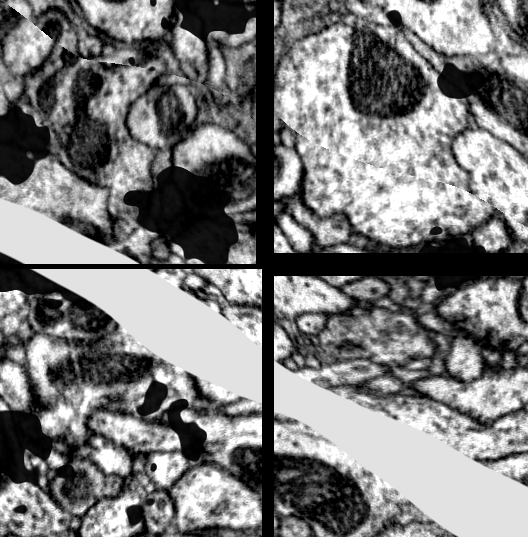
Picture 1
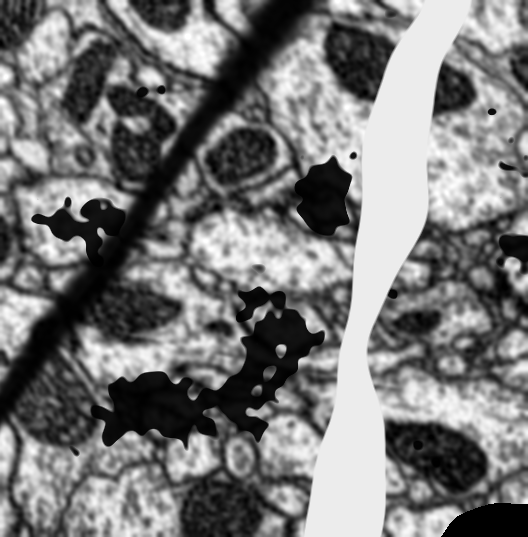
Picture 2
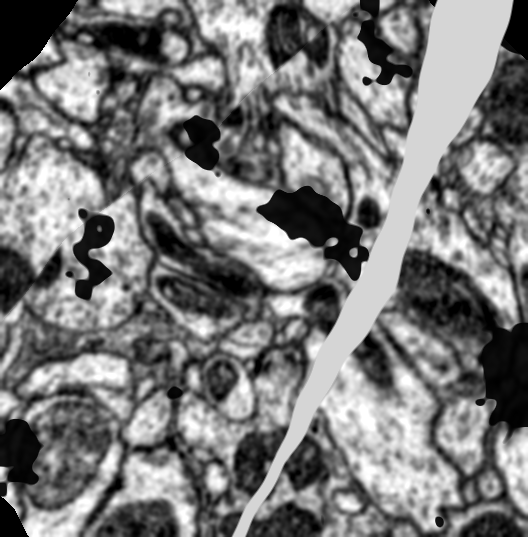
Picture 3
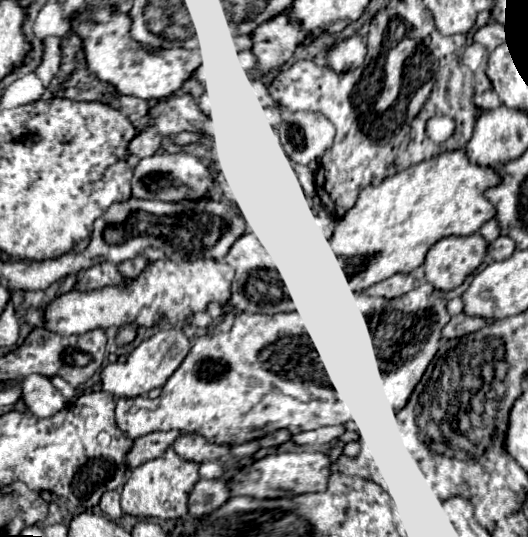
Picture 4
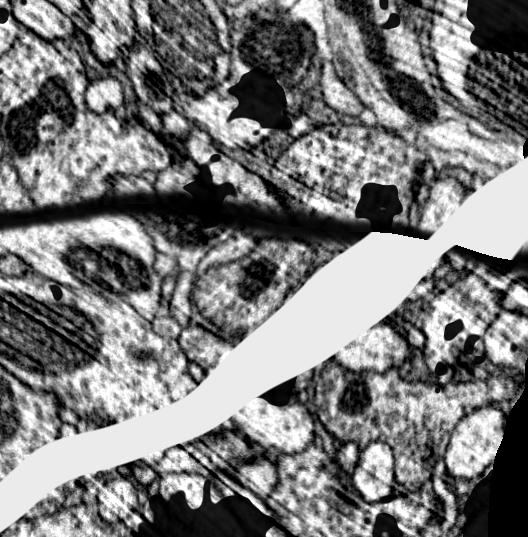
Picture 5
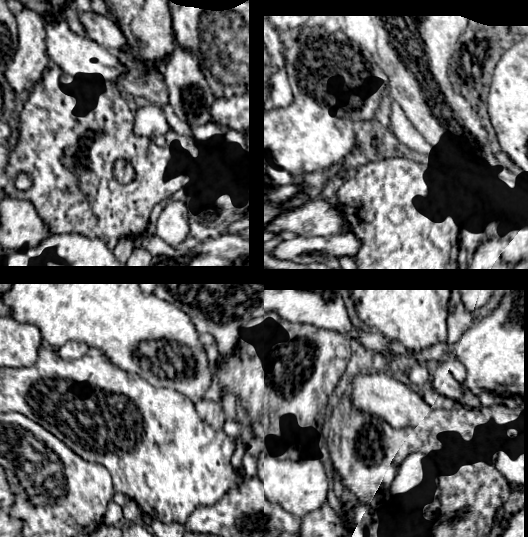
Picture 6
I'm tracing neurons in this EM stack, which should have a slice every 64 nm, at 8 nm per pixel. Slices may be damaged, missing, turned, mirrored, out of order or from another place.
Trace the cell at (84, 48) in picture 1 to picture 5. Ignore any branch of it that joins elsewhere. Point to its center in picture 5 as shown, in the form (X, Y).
(105, 96)

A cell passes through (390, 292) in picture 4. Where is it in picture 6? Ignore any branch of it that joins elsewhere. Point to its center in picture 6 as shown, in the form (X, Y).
(73, 350)

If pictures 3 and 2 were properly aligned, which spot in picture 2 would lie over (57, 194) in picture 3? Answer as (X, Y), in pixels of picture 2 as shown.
(466, 179)

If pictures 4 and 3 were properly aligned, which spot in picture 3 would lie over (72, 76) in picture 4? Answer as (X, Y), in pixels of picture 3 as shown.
(32, 344)

